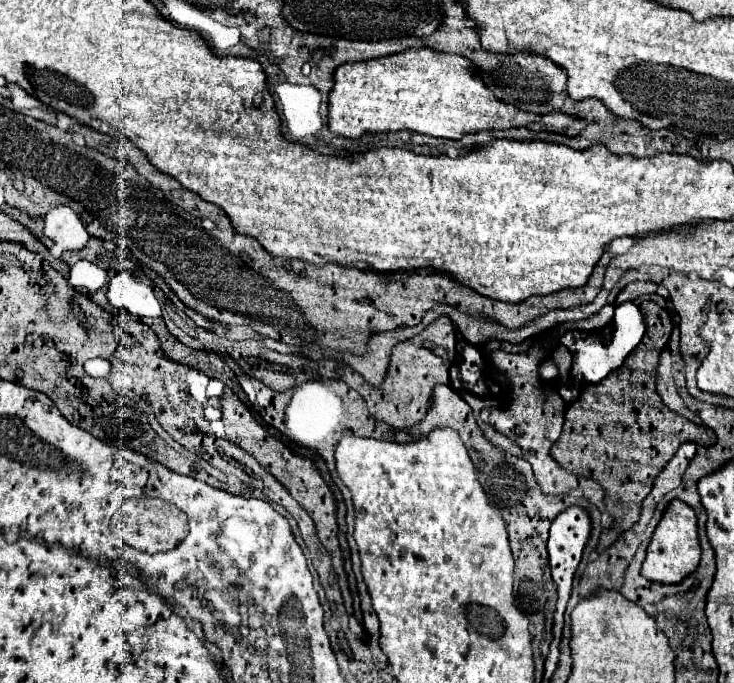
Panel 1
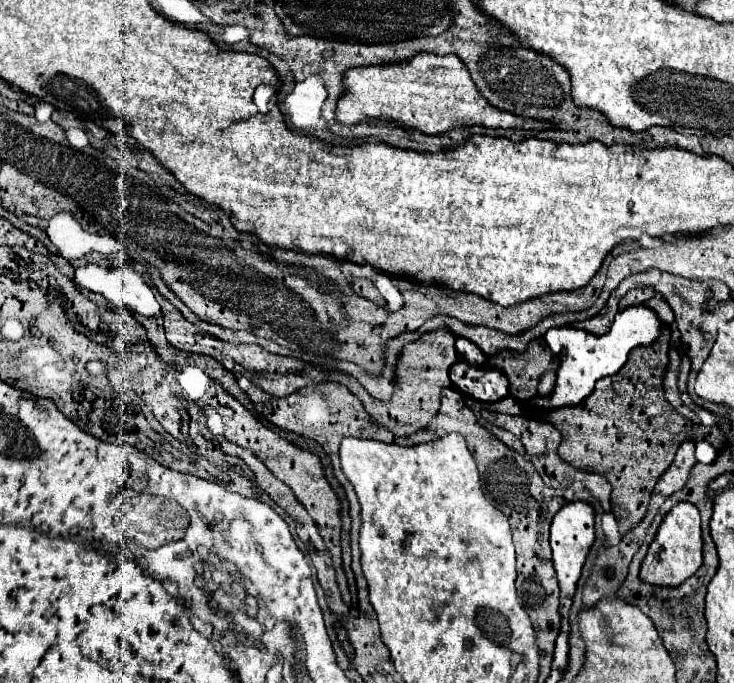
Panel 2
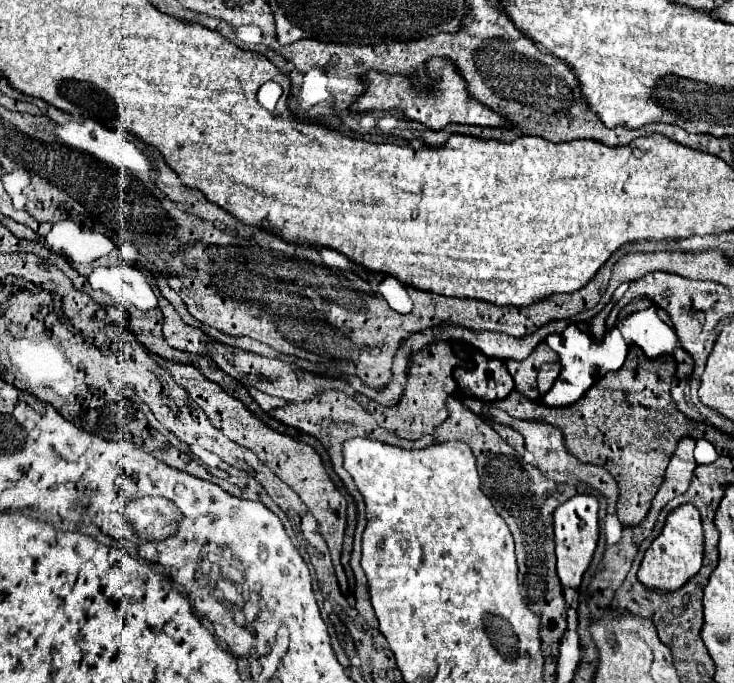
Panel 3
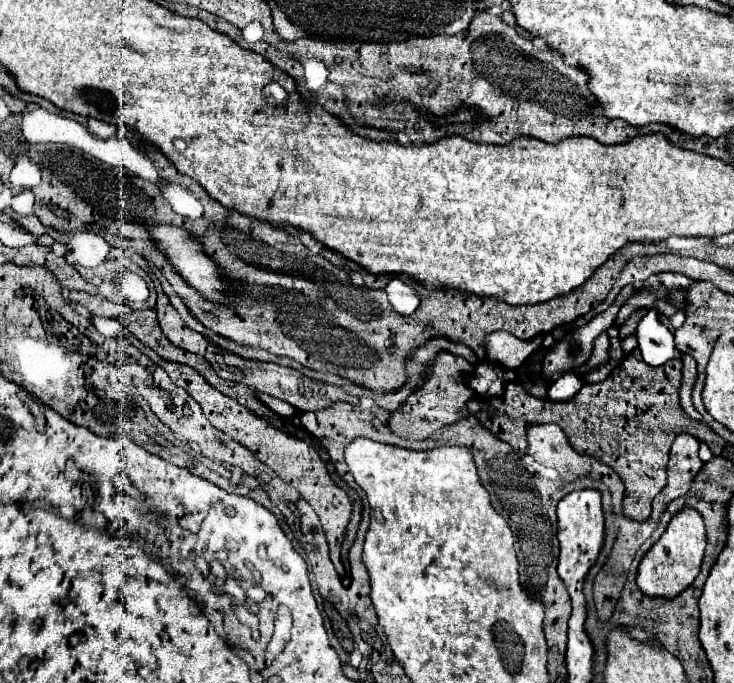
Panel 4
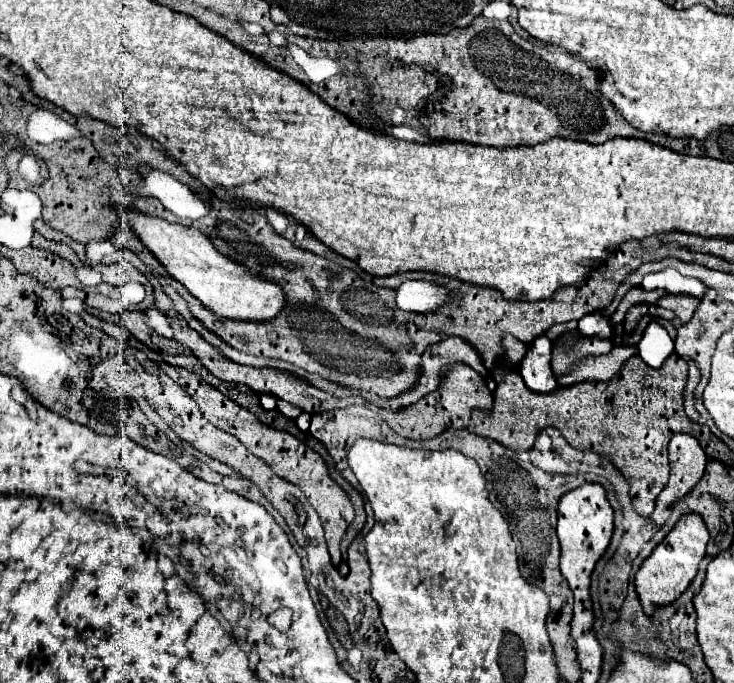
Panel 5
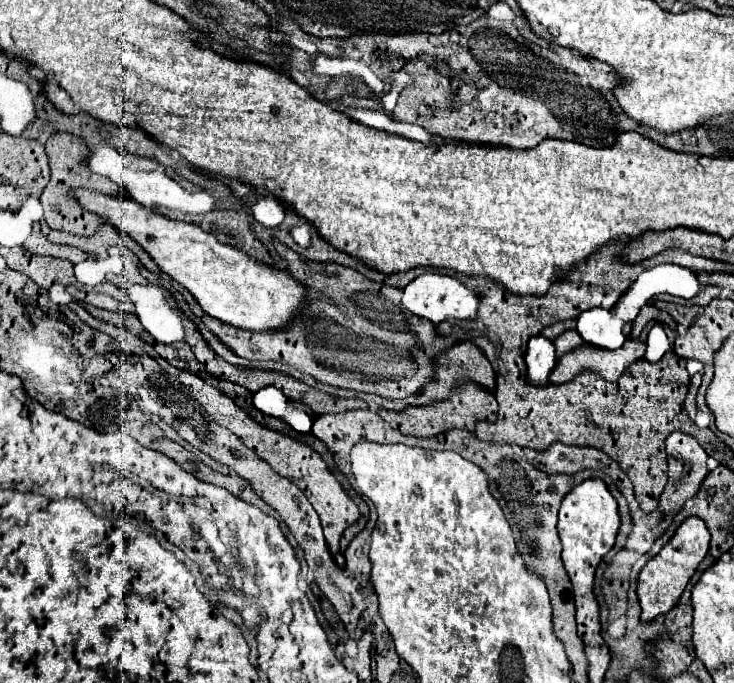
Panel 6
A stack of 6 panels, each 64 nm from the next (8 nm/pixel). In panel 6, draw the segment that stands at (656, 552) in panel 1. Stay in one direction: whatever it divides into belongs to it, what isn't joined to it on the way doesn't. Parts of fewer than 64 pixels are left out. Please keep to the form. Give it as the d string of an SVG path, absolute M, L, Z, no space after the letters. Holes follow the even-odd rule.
M692 516L680 524L672 540L660 550L658 556L648 560L644 570L638 576L638 600L642 606L642 622L652 622L660 614L668 614L676 604L690 582L692 574L698 570L698 564L704 560L708 554L708 544L710 544L710 532L704 524L704 520Z

